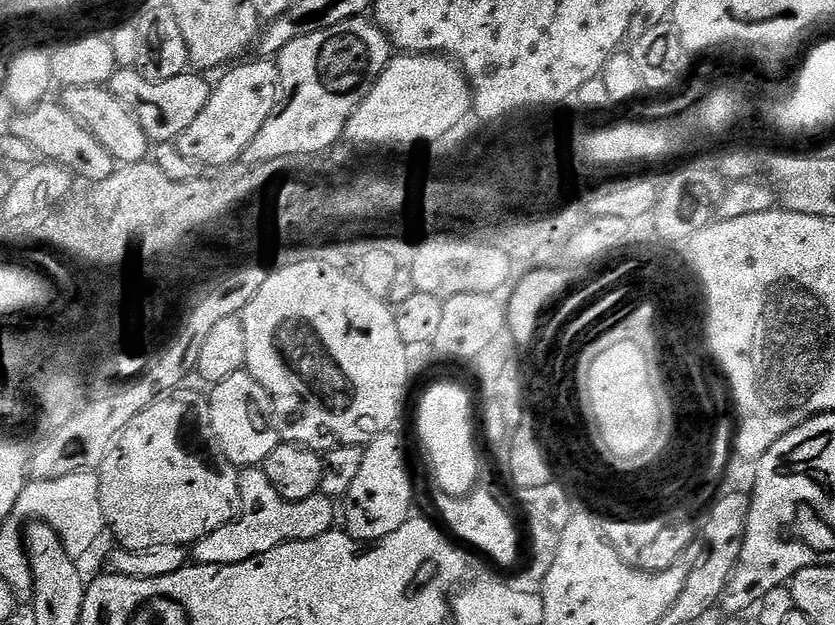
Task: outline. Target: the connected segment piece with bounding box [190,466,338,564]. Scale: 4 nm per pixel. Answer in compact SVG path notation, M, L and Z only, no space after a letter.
M263 467L239 469L238 490L240 491L240 515L229 524L216 528L210 534L206 534L197 544L191 545L190 556L197 564L237 564L243 560L249 560L252 556L266 554L278 546L282 546L291 540L309 540L318 538L322 534L333 531L335 520L338 520L338 508L334 505L333 497L317 494L301 500L287 500L274 490L270 478L264 473Z

